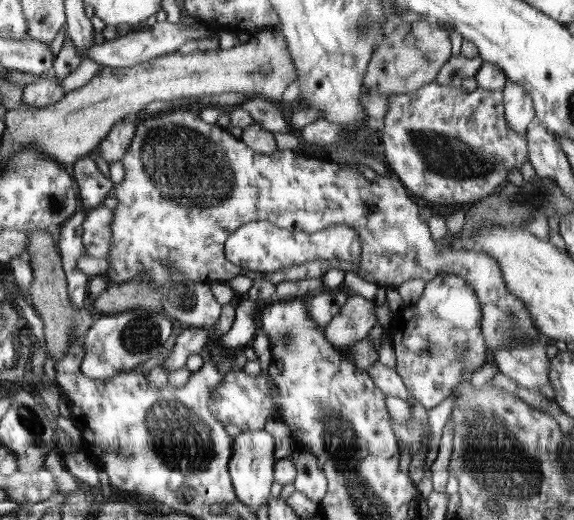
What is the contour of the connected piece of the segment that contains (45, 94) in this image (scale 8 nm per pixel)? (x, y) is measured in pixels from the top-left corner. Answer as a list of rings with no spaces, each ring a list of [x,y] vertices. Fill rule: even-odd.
[[[40,76],[40,80],[26,85],[22,90],[22,102],[34,104],[38,108],[56,105],[64,98],[65,93],[62,86],[58,84],[56,76]]]

